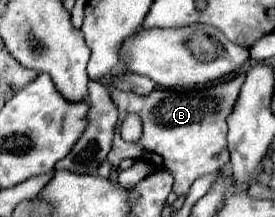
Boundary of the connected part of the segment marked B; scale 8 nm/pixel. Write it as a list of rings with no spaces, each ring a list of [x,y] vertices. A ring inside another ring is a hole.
[[[237,74],[233,80],[207,86],[207,88],[191,88],[189,90],[153,90],[149,96],[139,96],[133,92],[119,92],[111,94],[117,110],[119,110],[119,124],[125,120],[127,114],[137,114],[143,122],[143,134],[137,142],[129,144],[119,134],[119,124],[115,130],[113,148],[107,156],[111,166],[119,166],[121,160],[133,158],[133,154],[145,162],[155,164],[173,174],[175,184],[173,192],[187,194],[193,180],[203,174],[215,172],[229,162],[227,150],[227,116],[235,108],[239,98],[239,90],[243,84],[245,74]]]

